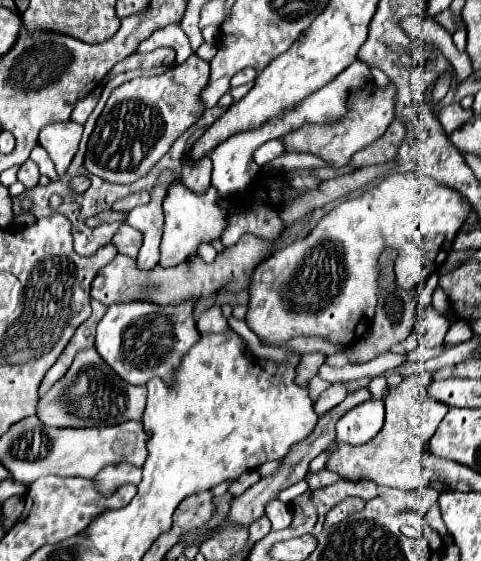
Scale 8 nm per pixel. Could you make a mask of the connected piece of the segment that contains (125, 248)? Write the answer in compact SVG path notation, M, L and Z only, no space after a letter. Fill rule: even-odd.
M122 224L112 238L112 244L118 248L118 254L136 258L138 250L142 246L142 232L132 228L130 224Z

